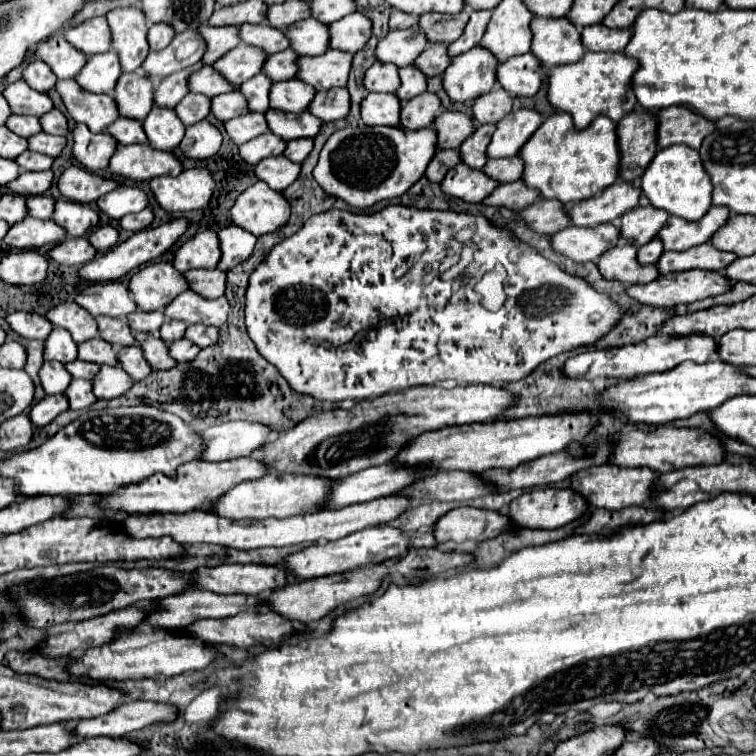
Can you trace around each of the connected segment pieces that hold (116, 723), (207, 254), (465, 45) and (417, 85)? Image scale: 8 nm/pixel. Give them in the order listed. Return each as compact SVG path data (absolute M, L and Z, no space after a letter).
M122 702L110 714L92 720L80 720L74 732L80 738L88 738L88 736L116 738L116 736L124 736L126 732L142 730L156 722L174 722L176 718L178 718L178 708L172 704Z
M204 230L180 246L174 266L184 274L190 268L216 268L220 262L220 240L214 230Z
M490 10L472 12L470 22L468 22L464 34L462 34L456 42L448 44L448 54L450 54L450 56L460 56L460 54L468 52L470 48L478 46L480 38L484 36L484 30L486 30L486 26L488 26L488 18L490 18L490 16L492 16Z
M416 66L400 68L400 80L402 80L402 84L400 84L396 96L402 102L408 102L410 98L426 92L426 88L428 88L428 78L424 78L424 74L420 74L420 70L416 70Z

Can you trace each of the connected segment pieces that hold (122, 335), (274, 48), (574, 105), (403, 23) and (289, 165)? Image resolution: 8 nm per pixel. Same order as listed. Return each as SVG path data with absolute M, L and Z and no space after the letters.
M98 316L96 318L98 322L98 330L100 330L100 336L110 342L114 348L124 348L124 346L132 346L136 340L134 340L134 334L128 326L128 322L124 318L112 318L112 316Z
M244 24L240 26L240 38L246 44L262 48L266 54L276 54L288 48L288 38L284 38L284 30L276 30L268 24Z
M586 52L582 56L582 60L574 62L574 64L556 66L552 70L552 74L548 78L548 100L554 108L572 114L576 128L586 128L598 114L606 114L608 118L618 122L624 114L632 112L636 106L636 98L630 92L630 84L632 84L632 76L638 68L640 68L640 64L634 58L626 56L624 52Z
M392 10L392 16L390 16L390 28L392 30L414 28L414 26L416 26L416 16L404 14L404 12L398 12L398 10Z
M284 156L264 158L258 162L258 166L254 170L260 180L264 180L270 188L274 188L278 192L286 190L300 176L300 164L294 164Z

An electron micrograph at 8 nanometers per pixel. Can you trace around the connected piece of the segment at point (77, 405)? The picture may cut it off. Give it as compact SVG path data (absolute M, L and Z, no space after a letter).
M72 380L68 390L64 392L70 400L70 408L74 410L82 410L82 408L90 408L98 398L92 394L92 382L84 382L84 380Z

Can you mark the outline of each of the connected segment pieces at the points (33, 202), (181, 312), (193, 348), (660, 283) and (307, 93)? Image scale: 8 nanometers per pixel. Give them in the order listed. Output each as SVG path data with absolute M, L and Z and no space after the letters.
M48 196L26 198L26 204L28 204L28 216L42 218L42 220L52 218L52 210L54 210L54 200L52 198L48 198Z
M186 290L182 292L178 298L174 298L164 314L166 318L174 318L174 320L182 320L188 324L210 324L210 326L222 326L228 318L228 298L220 296L214 300L208 298L200 298L200 294L196 294L194 290Z
M180 338L170 344L170 356L176 362L190 362L192 358L196 358L198 352L200 352L200 348L194 342L188 342L188 338Z
M686 270L686 272L662 274L654 282L642 284L642 286L630 286L626 292L634 300L638 300L640 304L672 308L672 306L678 306L678 304L690 304L690 302L696 302L696 300L704 300L708 296L718 296L718 294L724 294L728 290L732 290L732 282L716 270L714 272L712 270Z
M300 78L274 82L270 90L270 108L302 114L308 110L308 102L312 102L314 94L316 90L312 90L306 82L300 82Z

